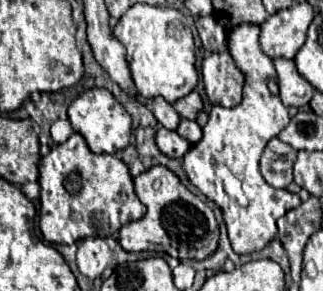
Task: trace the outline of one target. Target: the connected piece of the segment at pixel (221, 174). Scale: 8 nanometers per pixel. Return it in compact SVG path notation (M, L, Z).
M245 23L235 27L231 31L229 49L237 67L245 73L243 101L231 109L213 107L209 121L203 127L201 141L187 151L183 161L189 181L207 199L213 199L215 205L223 211L233 251L253 253L273 241L277 233L275 221L289 209L299 207L301 199L287 189L271 187L259 173L259 159L265 145L289 123L287 107L281 103L279 95L273 95L267 89L267 79L277 79L277 75L273 61L259 47L259 25Z

